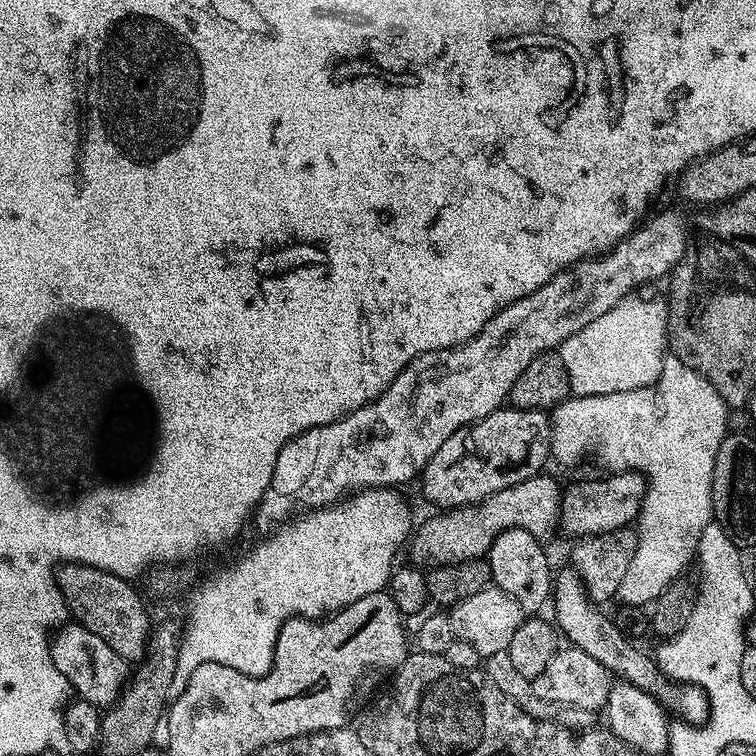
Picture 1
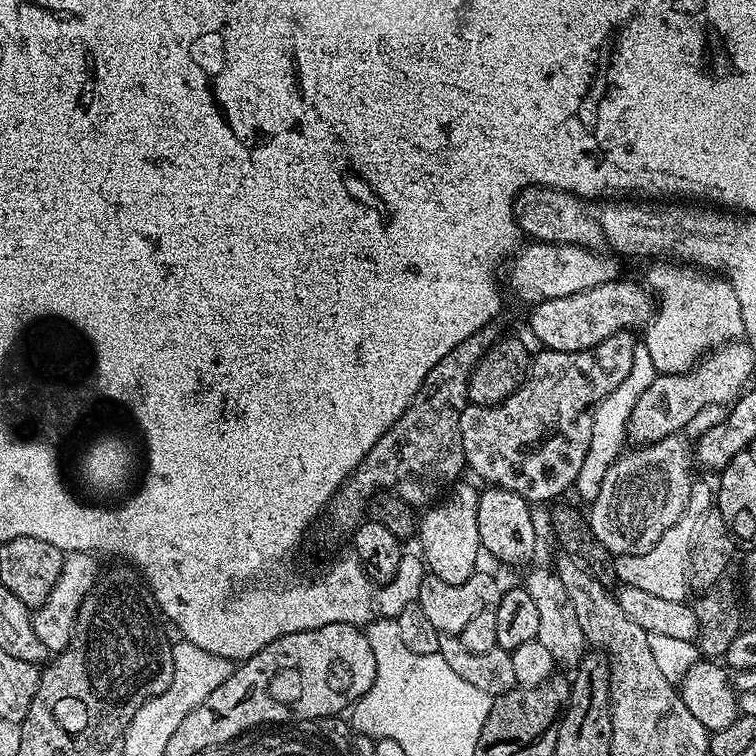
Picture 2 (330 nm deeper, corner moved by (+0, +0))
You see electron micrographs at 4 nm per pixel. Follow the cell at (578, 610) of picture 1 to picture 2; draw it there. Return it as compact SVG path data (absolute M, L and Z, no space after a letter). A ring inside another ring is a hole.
M464 483L449 487L438 502L423 509L424 517L421 515L418 520L420 552L428 563L427 571L442 578L444 584L461 584L473 574L473 569L468 568L468 536L470 540L478 530L480 492L474 485Z

